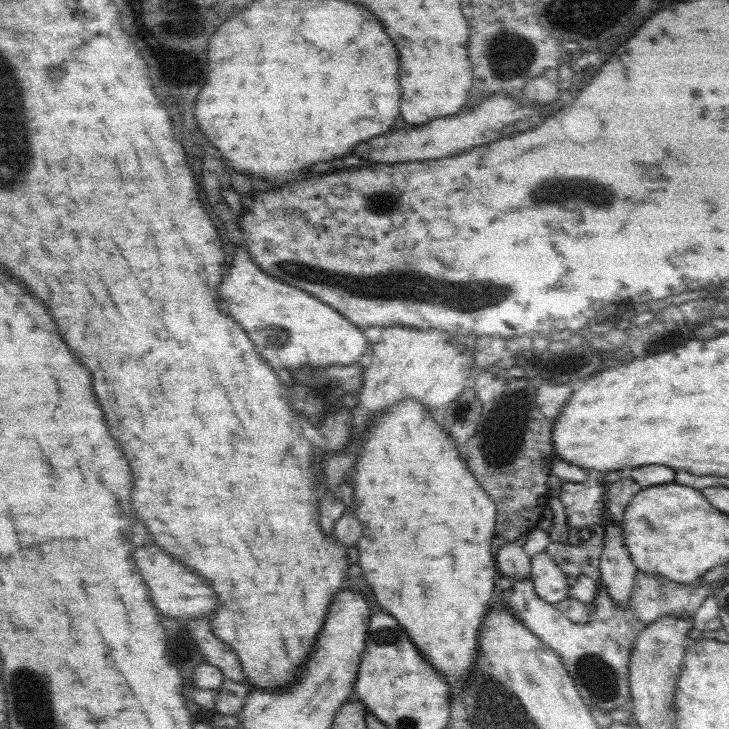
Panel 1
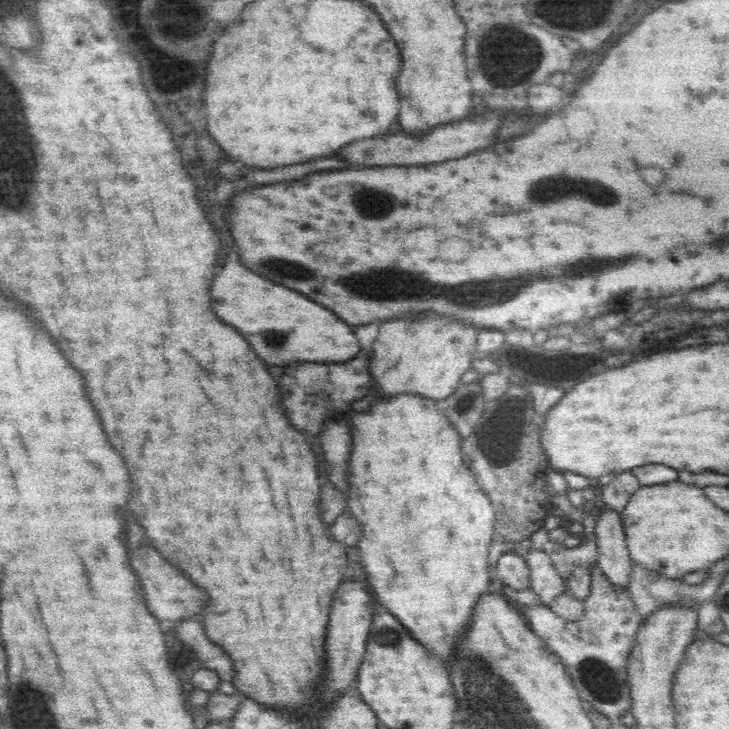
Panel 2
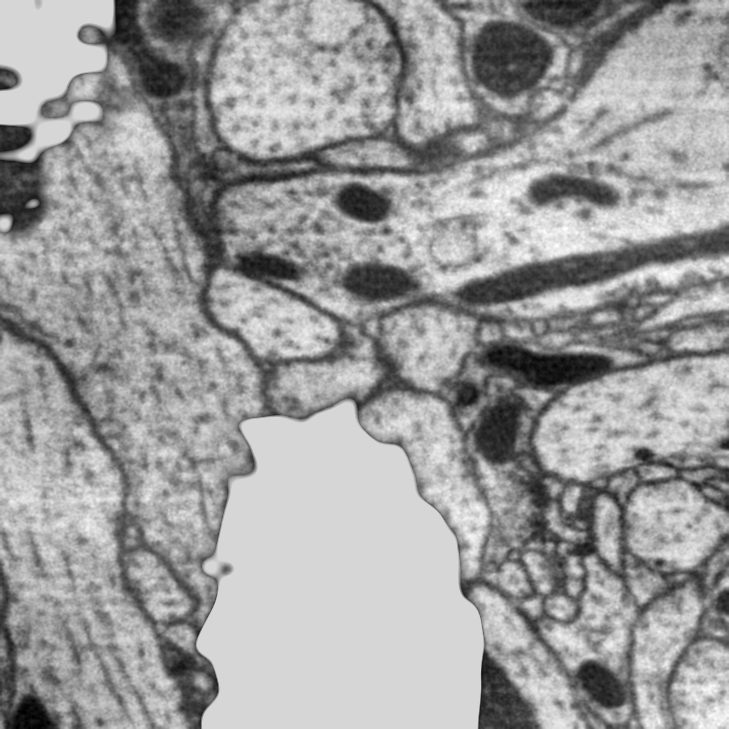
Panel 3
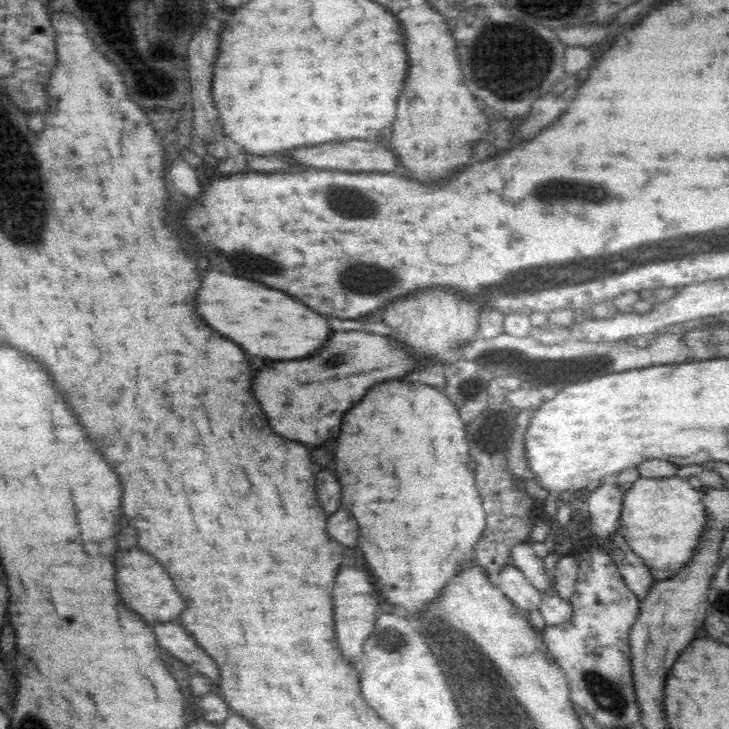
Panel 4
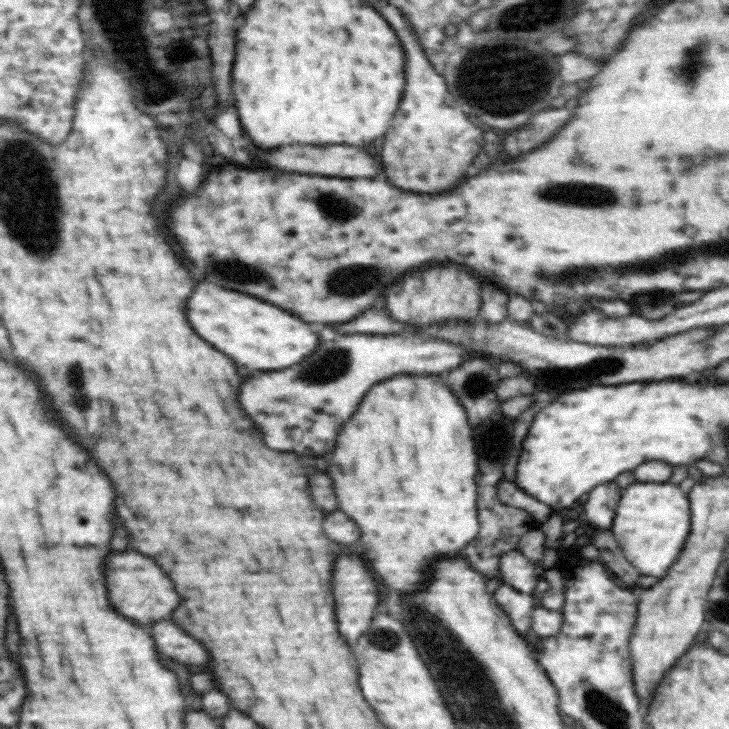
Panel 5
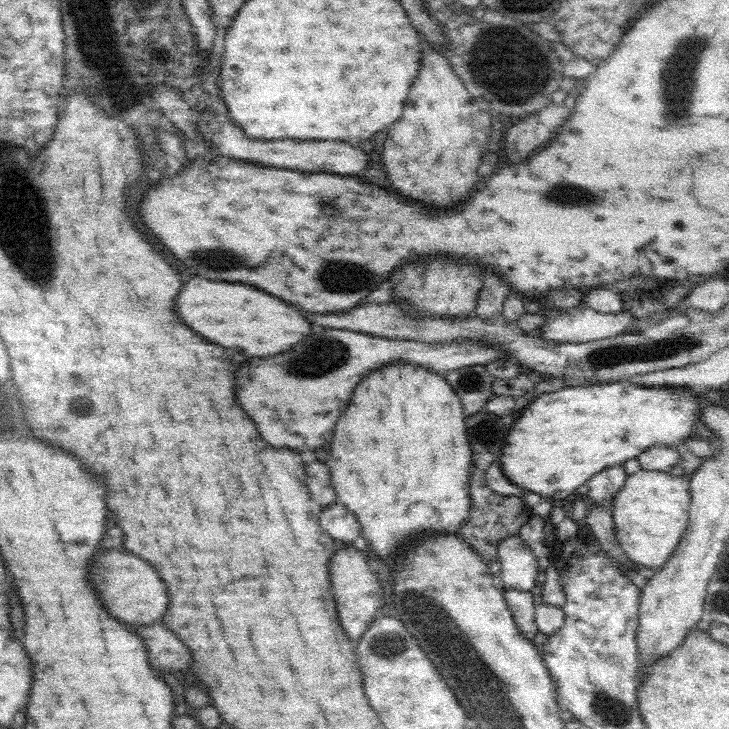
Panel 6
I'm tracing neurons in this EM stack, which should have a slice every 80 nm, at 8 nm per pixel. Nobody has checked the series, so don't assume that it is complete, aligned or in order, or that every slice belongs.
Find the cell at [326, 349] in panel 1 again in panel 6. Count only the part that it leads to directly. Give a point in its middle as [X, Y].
[235, 316]

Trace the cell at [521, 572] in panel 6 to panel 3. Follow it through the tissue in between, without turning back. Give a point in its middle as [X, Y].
[545, 580]

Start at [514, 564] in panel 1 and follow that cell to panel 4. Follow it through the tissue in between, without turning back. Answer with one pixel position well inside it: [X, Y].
[510, 580]

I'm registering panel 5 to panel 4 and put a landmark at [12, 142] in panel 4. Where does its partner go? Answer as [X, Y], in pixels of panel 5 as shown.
[30, 146]

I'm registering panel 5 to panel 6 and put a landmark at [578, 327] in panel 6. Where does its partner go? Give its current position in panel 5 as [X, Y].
[586, 329]

